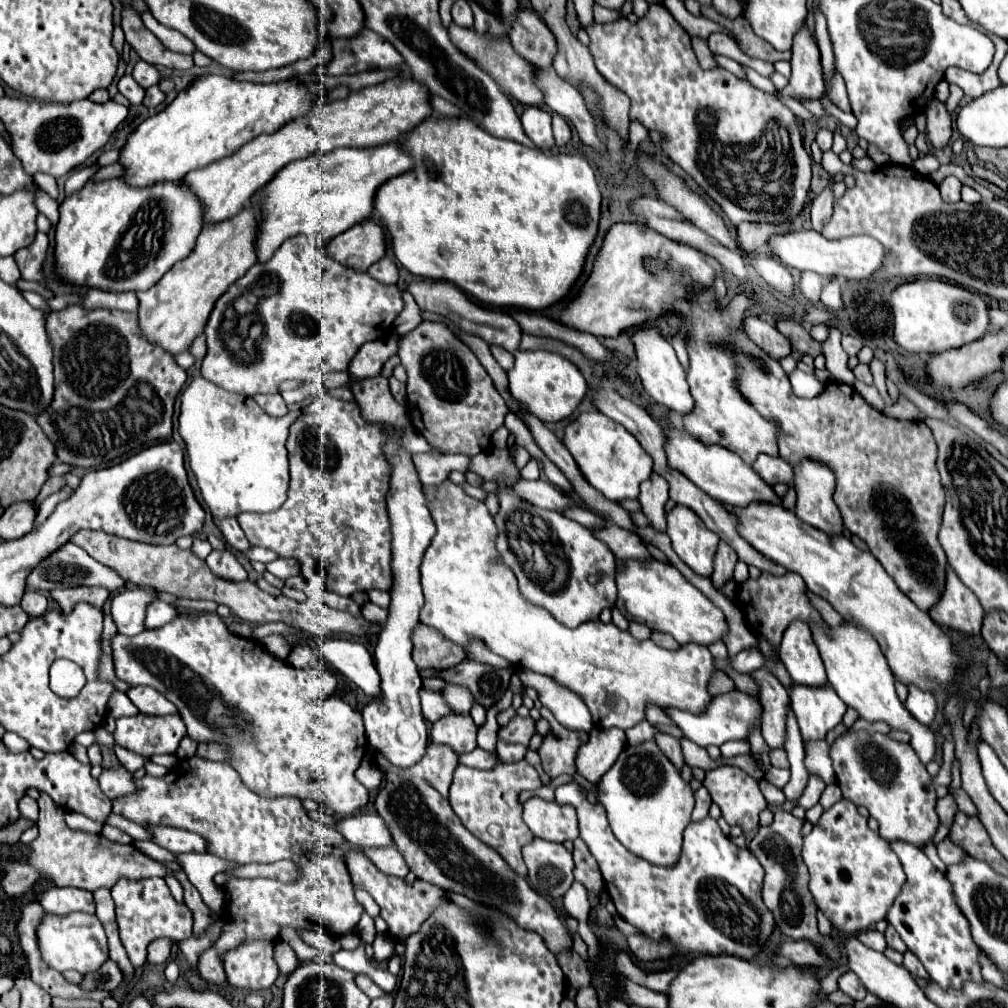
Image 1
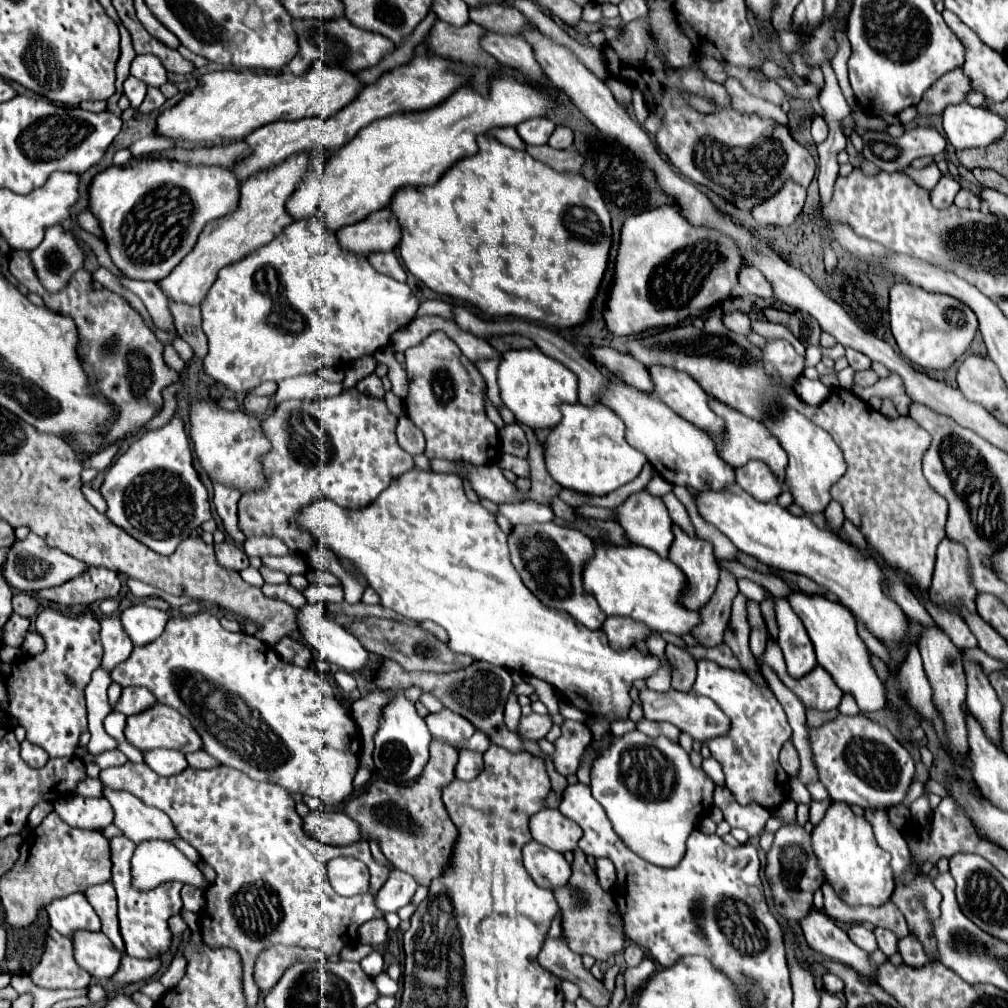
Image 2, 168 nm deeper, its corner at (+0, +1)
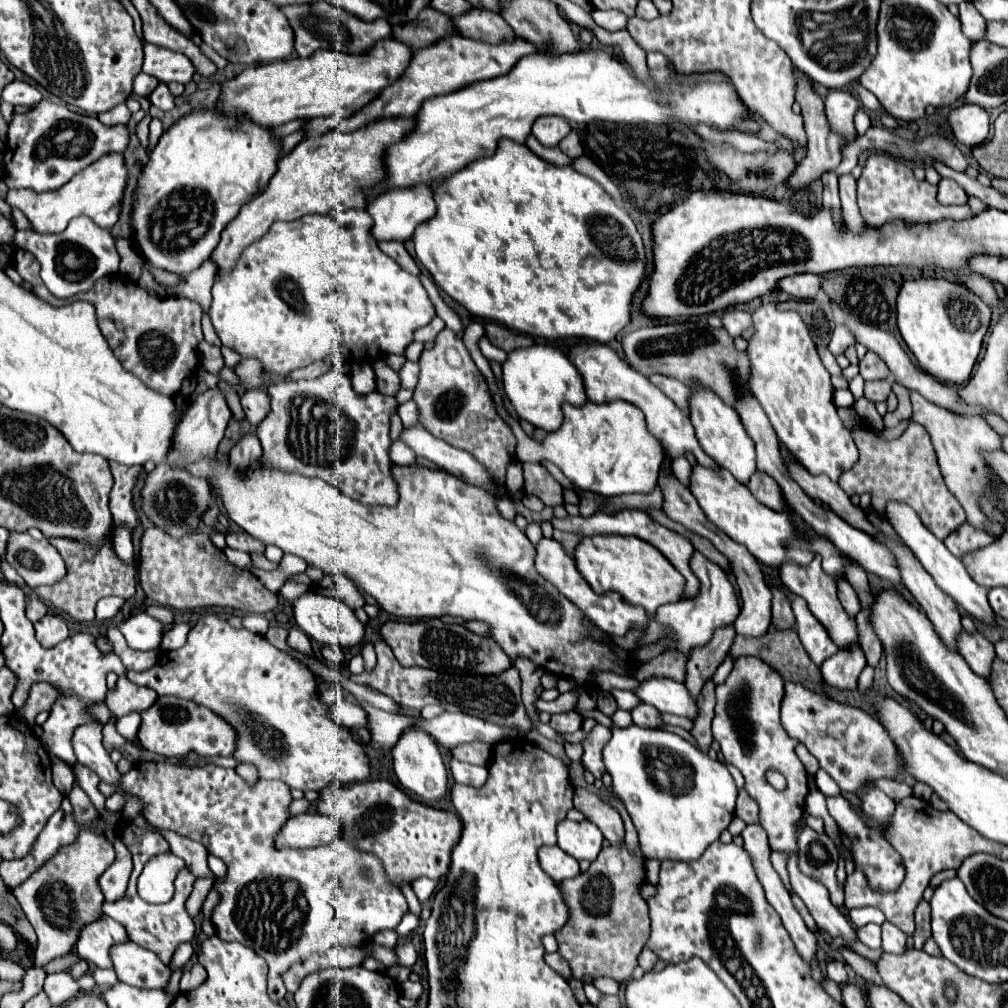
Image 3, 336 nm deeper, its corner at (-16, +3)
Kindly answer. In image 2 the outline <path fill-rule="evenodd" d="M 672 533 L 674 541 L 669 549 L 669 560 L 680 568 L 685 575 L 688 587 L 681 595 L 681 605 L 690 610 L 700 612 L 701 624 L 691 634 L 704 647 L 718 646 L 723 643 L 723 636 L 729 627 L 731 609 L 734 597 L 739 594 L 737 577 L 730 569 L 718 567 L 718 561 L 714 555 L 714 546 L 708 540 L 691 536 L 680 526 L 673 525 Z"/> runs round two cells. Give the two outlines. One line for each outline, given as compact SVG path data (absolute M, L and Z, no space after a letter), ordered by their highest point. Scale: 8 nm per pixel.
M673 525L672 533L674 541L669 549L669 560L680 568L681 573L685 575L688 587L681 595L681 605L687 606L690 610L699 611L703 609L704 603L712 597L712 593L716 591L719 579L718 561L714 555L714 546L708 540L699 538L697 535L691 536L680 526Z
M725 566L719 570L716 591L699 610L701 624L691 632L701 646L716 647L723 643L723 636L729 627L732 603L738 594L737 577Z

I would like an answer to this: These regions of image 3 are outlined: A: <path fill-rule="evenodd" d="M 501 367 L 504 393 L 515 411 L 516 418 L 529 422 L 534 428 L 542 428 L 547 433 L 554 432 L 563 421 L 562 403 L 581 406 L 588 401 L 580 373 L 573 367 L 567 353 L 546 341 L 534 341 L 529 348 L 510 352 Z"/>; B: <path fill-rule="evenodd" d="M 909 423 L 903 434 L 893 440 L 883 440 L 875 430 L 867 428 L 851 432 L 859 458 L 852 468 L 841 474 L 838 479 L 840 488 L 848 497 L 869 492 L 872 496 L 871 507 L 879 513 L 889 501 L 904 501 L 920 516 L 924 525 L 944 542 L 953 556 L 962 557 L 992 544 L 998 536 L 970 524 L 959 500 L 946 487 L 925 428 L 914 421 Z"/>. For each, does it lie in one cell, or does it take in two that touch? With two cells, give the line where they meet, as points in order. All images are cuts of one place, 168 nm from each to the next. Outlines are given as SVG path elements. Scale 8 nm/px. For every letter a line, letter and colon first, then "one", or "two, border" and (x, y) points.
A: one
B: two, border (966, 519), (954, 529), (943, 541)

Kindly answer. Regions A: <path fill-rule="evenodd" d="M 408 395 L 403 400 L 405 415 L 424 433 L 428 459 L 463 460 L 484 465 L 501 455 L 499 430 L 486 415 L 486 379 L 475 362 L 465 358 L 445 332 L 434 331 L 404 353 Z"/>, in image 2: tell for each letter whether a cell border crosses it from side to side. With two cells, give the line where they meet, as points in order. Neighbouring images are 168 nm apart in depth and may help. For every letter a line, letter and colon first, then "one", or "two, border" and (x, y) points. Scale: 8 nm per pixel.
A: one

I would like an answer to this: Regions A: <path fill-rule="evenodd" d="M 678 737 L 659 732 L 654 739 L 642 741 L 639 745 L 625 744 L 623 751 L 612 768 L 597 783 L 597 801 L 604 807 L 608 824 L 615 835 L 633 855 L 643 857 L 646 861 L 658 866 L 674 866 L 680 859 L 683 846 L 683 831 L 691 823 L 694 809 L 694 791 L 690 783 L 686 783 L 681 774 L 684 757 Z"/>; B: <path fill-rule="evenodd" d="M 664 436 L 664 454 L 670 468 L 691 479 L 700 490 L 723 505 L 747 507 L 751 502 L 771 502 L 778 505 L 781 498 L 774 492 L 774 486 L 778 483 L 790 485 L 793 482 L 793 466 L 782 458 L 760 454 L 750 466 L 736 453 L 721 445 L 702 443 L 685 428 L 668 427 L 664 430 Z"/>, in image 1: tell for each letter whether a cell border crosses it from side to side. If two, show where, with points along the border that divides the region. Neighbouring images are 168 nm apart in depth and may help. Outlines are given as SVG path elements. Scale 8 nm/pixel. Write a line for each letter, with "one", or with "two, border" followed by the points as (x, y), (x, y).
A: two, border (655, 739), (655, 743), (665, 756), (680, 770)
B: two, border (751, 466), (761, 478), (773, 488)

